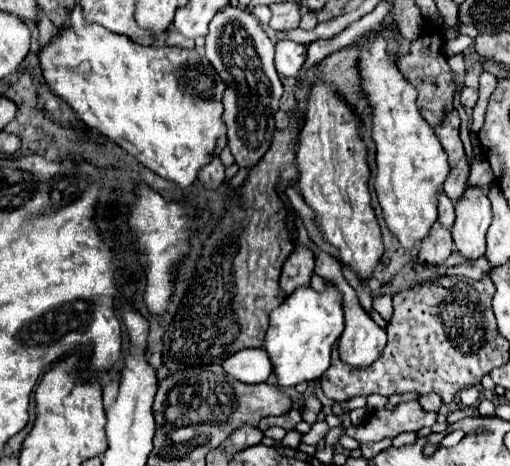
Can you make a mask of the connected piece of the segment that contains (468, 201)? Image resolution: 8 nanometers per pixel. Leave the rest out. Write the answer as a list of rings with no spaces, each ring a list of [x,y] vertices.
[[[467,187],[463,199],[455,203],[455,213],[457,219],[451,233],[459,255],[467,261],[485,257],[485,233],[491,225],[487,195],[477,187]]]

